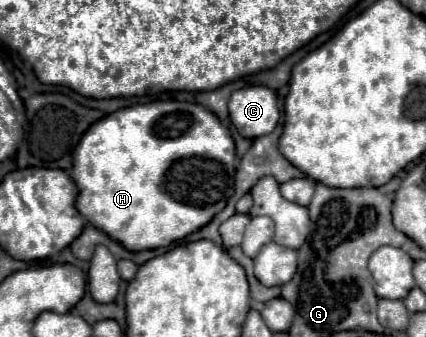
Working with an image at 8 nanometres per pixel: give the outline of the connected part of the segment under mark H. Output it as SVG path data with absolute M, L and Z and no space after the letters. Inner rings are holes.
M153 101L119 109L95 121L73 153L73 179L79 189L79 213L131 253L169 247L205 227L233 195L233 177L235 143L219 119L197 103Z

